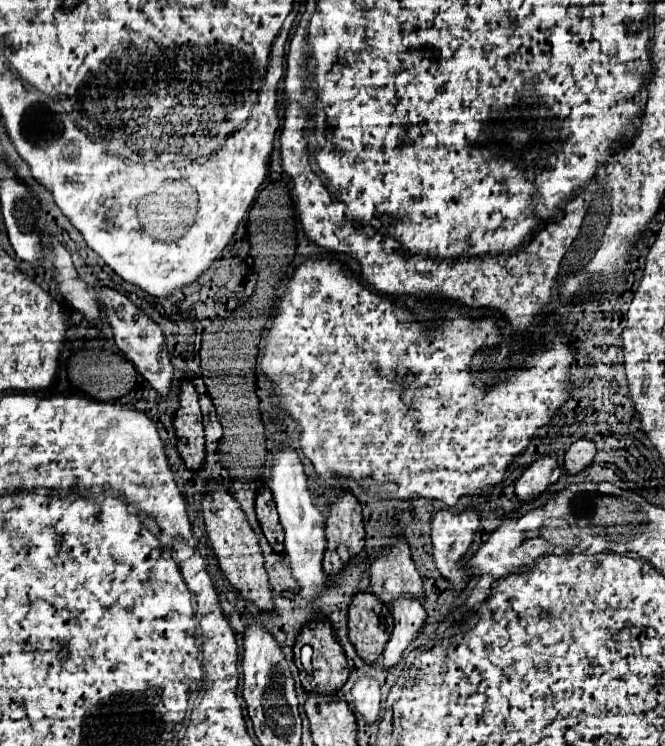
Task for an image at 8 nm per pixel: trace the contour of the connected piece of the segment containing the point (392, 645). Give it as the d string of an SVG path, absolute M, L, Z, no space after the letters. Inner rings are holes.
M400 598L390 606L392 618L394 618L394 630L392 636L382 652L382 664L384 670L392 670L398 666L402 652L408 648L408 644L420 636L420 630L426 622L426 610L418 600L412 598Z

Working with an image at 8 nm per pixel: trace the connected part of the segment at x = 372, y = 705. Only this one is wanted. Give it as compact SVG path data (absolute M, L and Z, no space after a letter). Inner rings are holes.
M358 678L358 682L352 688L352 698L354 698L354 710L362 714L366 724L372 724L380 716L380 686L374 678Z

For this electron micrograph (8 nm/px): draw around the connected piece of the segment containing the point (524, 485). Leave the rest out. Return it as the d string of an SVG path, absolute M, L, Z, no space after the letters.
M544 456L524 470L524 474L516 482L514 492L520 502L530 502L538 498L542 492L546 492L554 482L558 482L560 476L562 468L558 466L558 462L550 456Z

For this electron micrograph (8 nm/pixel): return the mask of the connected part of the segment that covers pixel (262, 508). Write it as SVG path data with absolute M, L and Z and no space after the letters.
M262 488L258 492L258 498L256 498L256 516L258 516L258 522L262 526L262 532L272 548L272 552L284 556L286 550L284 550L284 530L282 530L282 524L278 520L278 512L276 512L276 504L272 500L272 494Z

